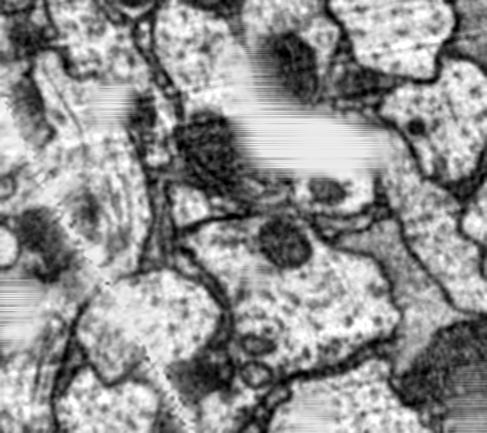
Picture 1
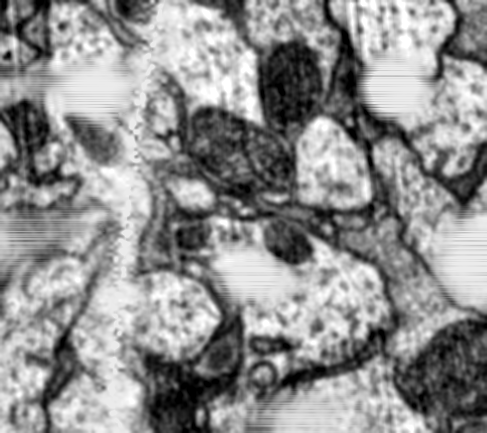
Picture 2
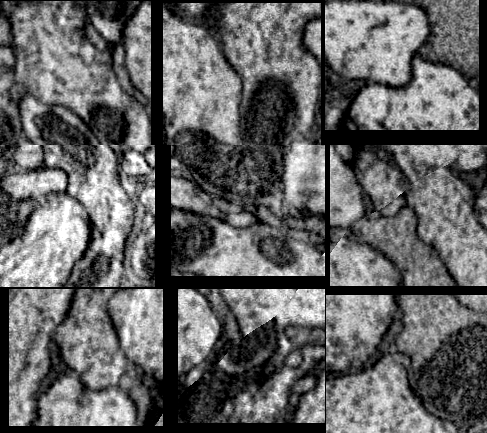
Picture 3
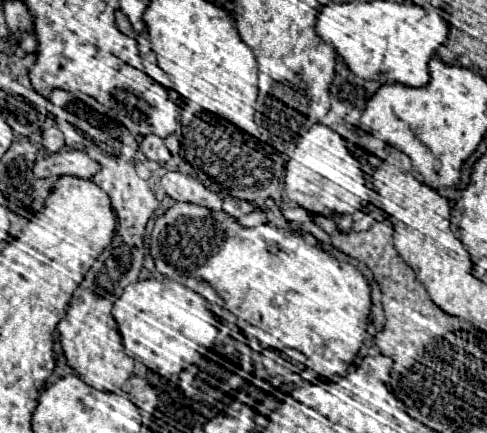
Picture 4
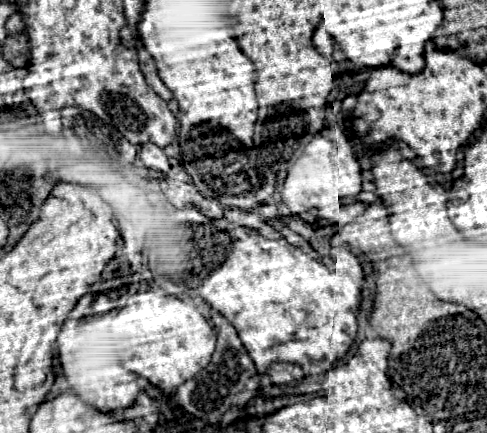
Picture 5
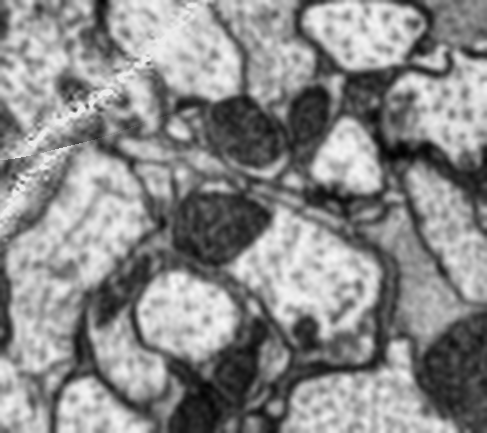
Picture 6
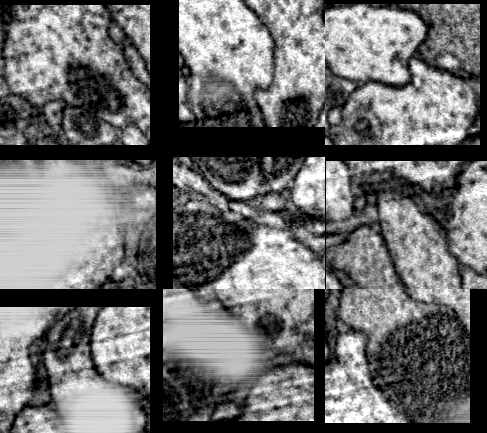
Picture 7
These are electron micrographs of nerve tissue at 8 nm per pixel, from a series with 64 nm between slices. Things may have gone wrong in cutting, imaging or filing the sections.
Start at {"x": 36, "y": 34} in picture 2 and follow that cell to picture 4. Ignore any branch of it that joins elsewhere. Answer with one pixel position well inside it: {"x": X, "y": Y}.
{"x": 17, "y": 15}

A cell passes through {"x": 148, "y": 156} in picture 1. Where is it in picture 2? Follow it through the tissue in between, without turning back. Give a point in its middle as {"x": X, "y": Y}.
{"x": 156, "y": 151}

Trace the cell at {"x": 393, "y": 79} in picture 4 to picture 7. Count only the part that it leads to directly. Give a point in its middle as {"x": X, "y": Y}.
{"x": 364, "y": 43}

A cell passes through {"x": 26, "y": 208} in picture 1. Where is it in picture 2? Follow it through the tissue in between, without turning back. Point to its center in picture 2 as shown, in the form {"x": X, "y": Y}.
{"x": 20, "y": 191}

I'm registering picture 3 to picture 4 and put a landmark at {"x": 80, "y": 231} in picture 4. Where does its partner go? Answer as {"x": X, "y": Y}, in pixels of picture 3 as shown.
{"x": 58, "y": 241}

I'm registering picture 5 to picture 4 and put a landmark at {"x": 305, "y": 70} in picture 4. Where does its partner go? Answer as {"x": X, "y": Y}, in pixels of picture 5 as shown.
{"x": 306, "y": 83}

